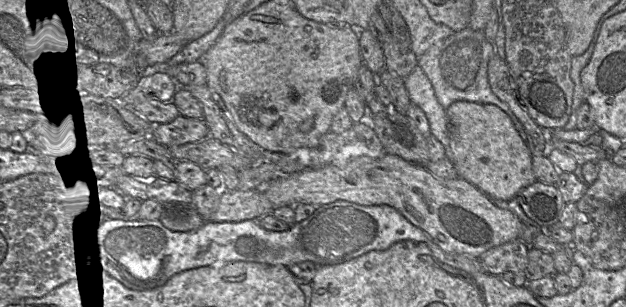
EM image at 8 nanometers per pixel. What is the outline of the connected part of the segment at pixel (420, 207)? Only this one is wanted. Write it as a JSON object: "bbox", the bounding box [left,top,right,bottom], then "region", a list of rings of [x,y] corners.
{"bbox":[264,153,523,257],"region":[[[386,153],[380,158],[360,156],[344,167],[328,164],[278,178],[265,186],[264,193],[274,209],[311,203],[316,206],[345,200],[363,206],[388,205],[398,210],[414,226],[426,232],[433,242],[446,253],[480,257],[493,247],[522,239],[523,223],[511,211],[496,206],[490,197],[473,184],[457,177],[446,180],[434,176],[426,167],[410,163],[401,157]]]}

